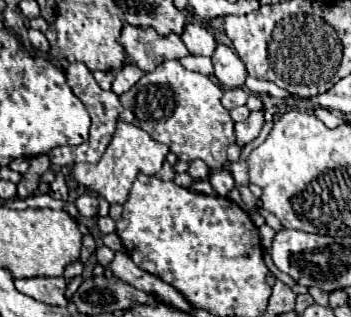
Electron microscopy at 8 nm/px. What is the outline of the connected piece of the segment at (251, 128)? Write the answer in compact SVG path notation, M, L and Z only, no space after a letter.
M253 110L247 118L247 122L241 122L241 124L235 124L235 136L237 136L237 144L239 146L245 146L247 142L251 142L253 138L259 136L261 132L261 124L265 124L265 118L263 118L263 110Z

